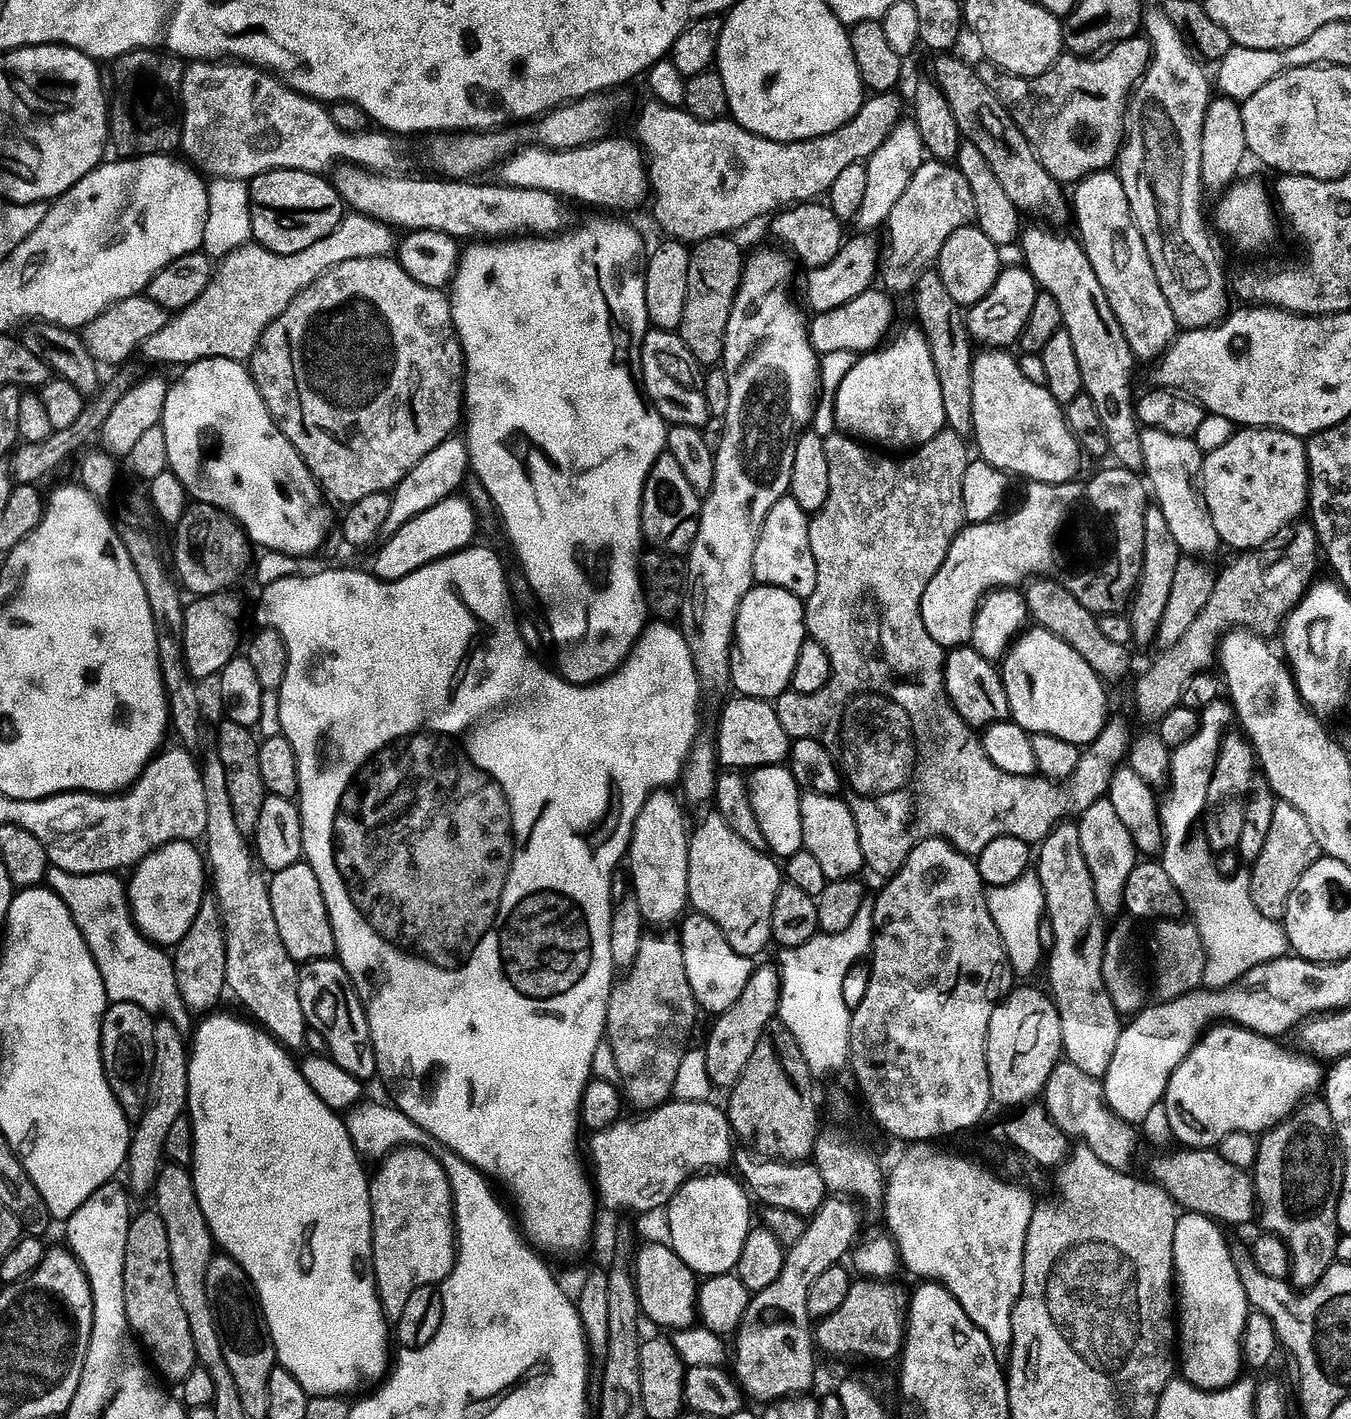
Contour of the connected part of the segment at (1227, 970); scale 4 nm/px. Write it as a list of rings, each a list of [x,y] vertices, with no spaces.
[[[1219,698],[1202,712],[1200,732],[1194,735],[1192,741],[1186,742],[1185,745],[1171,753],[1170,791],[1172,790],[1172,801],[1168,804],[1169,812],[1165,811],[1162,816],[1164,829],[1162,863],[1166,874],[1170,874],[1170,878],[1175,882],[1176,888],[1181,894],[1183,905],[1187,911],[1188,909],[1190,910],[1193,916],[1191,916],[1191,919],[1196,929],[1199,930],[1199,938],[1203,944],[1205,960],[1201,983],[1209,991],[1233,987],[1254,967],[1278,960],[1287,955],[1290,950],[1288,936],[1284,932],[1283,925],[1266,918],[1262,914],[1258,914],[1258,906],[1254,906],[1251,891],[1244,890],[1244,892],[1239,892],[1232,885],[1233,881],[1231,879],[1221,875],[1219,867],[1216,865],[1214,854],[1205,840],[1203,831],[1200,829],[1202,817],[1205,815],[1205,808],[1208,805],[1208,785],[1216,769],[1222,741],[1229,731],[1227,728],[1231,720],[1233,723],[1234,708],[1232,704],[1227,699]]]

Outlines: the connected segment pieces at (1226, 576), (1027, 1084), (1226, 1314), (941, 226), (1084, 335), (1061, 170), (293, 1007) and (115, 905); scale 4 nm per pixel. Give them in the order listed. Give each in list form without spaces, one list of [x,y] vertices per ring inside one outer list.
[[[1300,522],[1295,525],[1294,533],[1296,537],[1285,546],[1281,552],[1268,552],[1272,550],[1244,550],[1239,553],[1240,556],[1228,569],[1222,571],[1216,577],[1214,594],[1210,594],[1210,602],[1194,618],[1194,624],[1190,630],[1186,630],[1183,636],[1174,647],[1162,652],[1162,656],[1157,660],[1156,665],[1141,678],[1136,684],[1136,712],[1148,724],[1159,725],[1166,719],[1175,708],[1181,707],[1183,692],[1190,686],[1191,680],[1196,676],[1203,676],[1209,671],[1208,668],[1217,663],[1218,645],[1222,637],[1233,631],[1243,630],[1251,632],[1253,636],[1261,638],[1272,638],[1276,632],[1281,631],[1282,625],[1288,619],[1288,615],[1295,610],[1304,599],[1305,592],[1308,591],[1313,583],[1312,575],[1316,572],[1320,560],[1322,564],[1322,549],[1319,538],[1311,523]]]
[[[1013,987],[996,1005],[988,1031],[988,1069],[992,1098],[1004,1108],[1023,1109],[1045,1091],[1056,1065],[1064,1056],[1062,1022],[1056,1002],[1047,991]]]
[[[1183,1213],[1176,1221],[1173,1269],[1183,1379],[1193,1385],[1200,1380],[1196,1368],[1208,1368],[1208,1384],[1220,1384],[1225,1390],[1243,1375],[1243,1343],[1250,1305],[1234,1266],[1231,1245],[1218,1227],[1219,1223],[1208,1216]]]
[[[933,158],[926,160],[914,174],[886,223],[888,244],[886,240],[886,251],[882,256],[883,291],[911,293],[922,272],[939,261],[942,246],[975,219],[974,193],[965,176],[956,166],[941,165]]]
[[[1032,228],[1023,233],[1022,245],[1024,249],[1024,261],[1029,272],[1032,273],[1032,277],[1036,279],[1037,285],[1045,293],[1053,296],[1054,302],[1058,304],[1058,310],[1061,311],[1061,322],[1063,331],[1070,334],[1070,342],[1074,342],[1074,355],[1078,358],[1078,370],[1082,370],[1082,382],[1084,383],[1083,395],[1089,396],[1092,399],[1092,408],[1096,411],[1096,416],[1100,419],[1100,428],[1104,431],[1104,436],[1108,439],[1108,448],[1112,451],[1112,456],[1121,464],[1124,468],[1129,468],[1129,473],[1140,474],[1145,471],[1144,469],[1144,455],[1142,454],[1142,438],[1140,437],[1142,431],[1142,425],[1139,420],[1136,419],[1136,405],[1137,401],[1132,400],[1132,371],[1138,367],[1138,361],[1135,354],[1130,350],[1130,342],[1126,342],[1126,334],[1124,333],[1124,325],[1120,322],[1118,310],[1114,306],[1110,306],[1110,298],[1106,298],[1106,290],[1102,290],[1102,282],[1098,282],[1098,274],[1094,274],[1094,266],[1090,266],[1090,258],[1084,252],[1084,245],[1080,243],[1079,239],[1073,238],[1072,240],[1068,236],[1059,236],[1056,232],[1047,232],[1044,228]]]
[[[1137,38],[1116,44],[1095,58],[1081,58],[1071,54],[1061,55],[1055,66],[1046,70],[1041,76],[1021,78],[1010,76],[999,68],[984,62],[978,71],[997,98],[1008,109],[1014,122],[1021,128],[1035,149],[1042,166],[1061,186],[1075,186],[1096,172],[1107,172],[1113,167],[1109,160],[1092,160],[1092,124],[1104,120],[1104,128],[1116,128],[1116,124],[1126,124],[1125,120],[1116,120],[1116,112],[1108,112],[1108,104],[1129,104],[1130,97],[1137,84],[1144,79],[1144,74],[1152,63],[1152,45],[1147,39]]]
[[[210,748],[204,760],[202,758],[201,772],[203,774],[203,790],[206,791],[207,830],[204,835],[206,860],[210,871],[210,880],[214,882],[213,897],[220,909],[223,919],[224,942],[226,944],[226,978],[227,987],[242,1003],[248,1007],[251,1019],[263,1028],[269,1036],[276,1039],[285,1049],[303,1049],[307,1042],[309,1031],[306,1014],[302,1014],[302,998],[298,998],[298,978],[300,968],[297,961],[290,958],[286,946],[282,943],[282,936],[278,931],[278,924],[274,919],[273,906],[270,903],[269,881],[262,876],[263,871],[257,866],[255,855],[247,837],[236,825],[234,811],[228,794],[226,770],[217,749]]]
[[[52,868],[49,871],[46,881],[47,887],[62,898],[98,966],[98,974],[102,974],[102,986],[106,986],[106,994],[111,1003],[130,1002],[134,1006],[142,1006],[154,1018],[166,1017],[178,1030],[188,1034],[194,1028],[193,1013],[188,1011],[180,998],[180,991],[176,986],[176,965],[173,957],[168,956],[163,947],[157,946],[152,941],[146,939],[136,927],[135,920],[132,919],[132,910],[128,907],[128,897],[125,883],[119,875],[110,872],[99,872],[98,874],[70,874],[61,868]]]

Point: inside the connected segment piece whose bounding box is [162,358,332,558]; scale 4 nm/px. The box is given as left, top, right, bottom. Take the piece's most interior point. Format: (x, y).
(222, 442)

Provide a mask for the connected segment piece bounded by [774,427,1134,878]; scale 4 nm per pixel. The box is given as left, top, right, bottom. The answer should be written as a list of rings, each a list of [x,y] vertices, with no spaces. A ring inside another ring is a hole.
[[[945,427],[943,432],[930,438],[930,442],[921,444],[911,454],[901,455],[904,456],[901,460],[895,460],[892,457],[895,455],[884,454],[888,456],[879,456],[878,453],[868,449],[871,447],[860,442],[857,443],[855,439],[846,434],[835,434],[824,441],[826,459],[830,462],[830,498],[826,498],[826,506],[822,506],[822,510],[811,517],[808,526],[810,550],[814,554],[814,562],[818,570],[818,586],[814,586],[814,594],[810,594],[810,598],[804,604],[804,626],[807,635],[811,639],[817,640],[830,654],[832,676],[826,682],[826,686],[822,686],[822,690],[818,690],[818,694],[810,694],[809,696],[785,694],[774,701],[774,707],[778,714],[778,722],[782,722],[782,730],[786,730],[789,738],[792,740],[810,738],[822,742],[822,746],[826,746],[826,750],[831,752],[836,759],[843,783],[846,785],[842,796],[848,809],[854,814],[854,822],[858,826],[858,838],[862,842],[862,854],[867,871],[869,873],[872,871],[876,876],[884,876],[883,878],[897,876],[904,863],[908,861],[908,855],[923,840],[933,838],[946,840],[953,844],[959,852],[965,852],[967,856],[973,858],[979,856],[982,850],[986,850],[986,846],[990,846],[990,842],[994,842],[994,838],[1009,836],[1010,838],[1022,838],[1022,842],[1033,846],[1043,844],[1045,838],[1051,832],[1056,831],[1061,824],[1071,821],[1073,818],[1079,818],[1083,812],[1090,810],[1090,806],[1094,806],[1094,802],[1105,799],[1109,795],[1109,788],[1116,772],[1129,759],[1129,749],[1134,739],[1133,733],[1128,733],[1126,725],[1109,722],[1105,726],[1103,734],[1081,751],[1080,761],[1077,762],[1076,769],[1063,782],[1053,782],[1040,774],[1015,777],[1014,774],[1004,773],[990,760],[984,749],[983,739],[960,717],[958,710],[954,710],[944,681],[946,650],[942,646],[938,646],[938,642],[934,642],[934,638],[930,638],[930,634],[926,630],[926,622],[922,622],[922,594],[926,594],[926,586],[930,586],[930,582],[934,582],[934,574],[938,574],[938,570],[942,570],[942,562],[946,562],[946,554],[950,554],[950,546],[954,542],[954,538],[966,524],[964,503],[962,502],[962,482],[966,479],[966,470],[970,463],[967,443],[969,444],[969,441],[965,437],[959,436],[952,428]],[[867,691],[876,691],[878,694],[892,692],[891,697],[895,698],[896,704],[901,706],[901,710],[906,711],[908,716],[912,716],[910,722],[912,728],[904,728],[904,732],[912,732],[912,736],[896,736],[896,728],[892,728],[887,707],[876,708],[876,712],[872,712],[872,708],[868,708],[868,712],[864,712],[864,708],[856,708],[856,716],[852,716],[852,720],[856,720],[856,724],[852,724],[852,732],[840,732],[840,700],[844,700],[844,696],[852,696],[852,692],[865,693]]]

